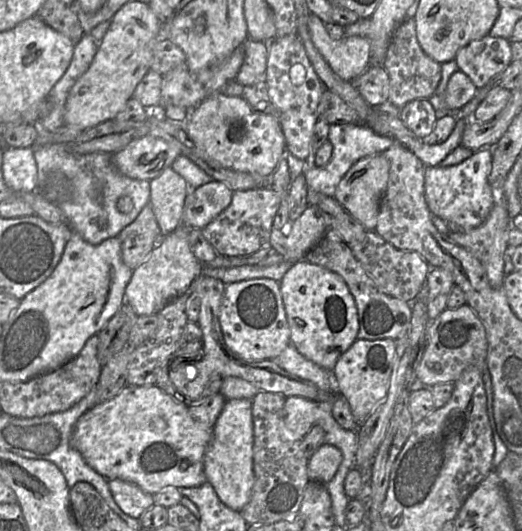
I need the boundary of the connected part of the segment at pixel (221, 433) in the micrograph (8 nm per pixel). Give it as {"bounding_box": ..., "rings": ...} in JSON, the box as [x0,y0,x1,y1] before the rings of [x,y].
{"bounding_box":[203,398,255,512],"rings":[[[247,398],[226,400],[213,426],[212,438],[204,454],[203,469],[207,481],[219,499],[234,511],[240,512],[250,500],[255,482],[253,457],[252,400]]]}

